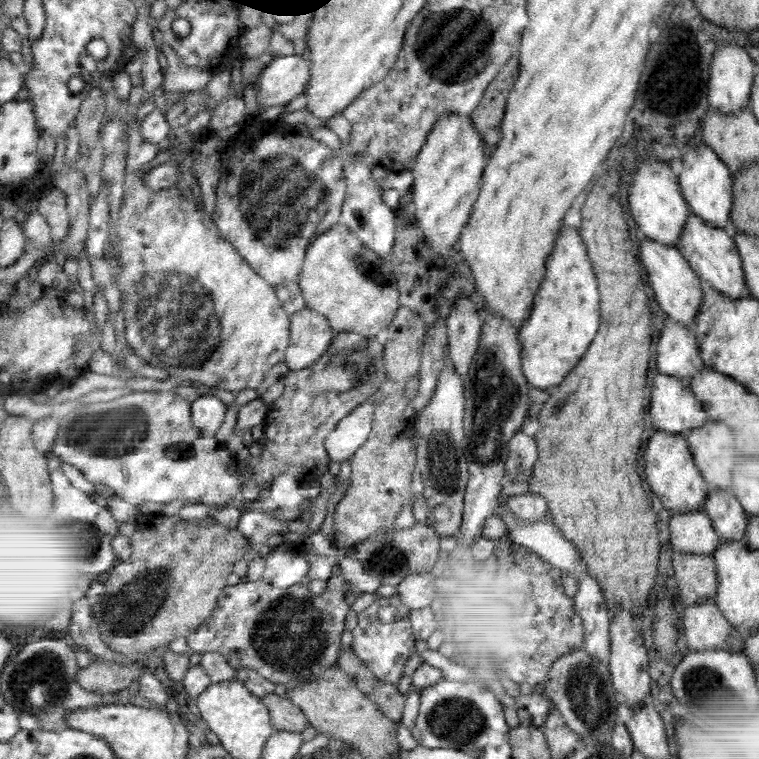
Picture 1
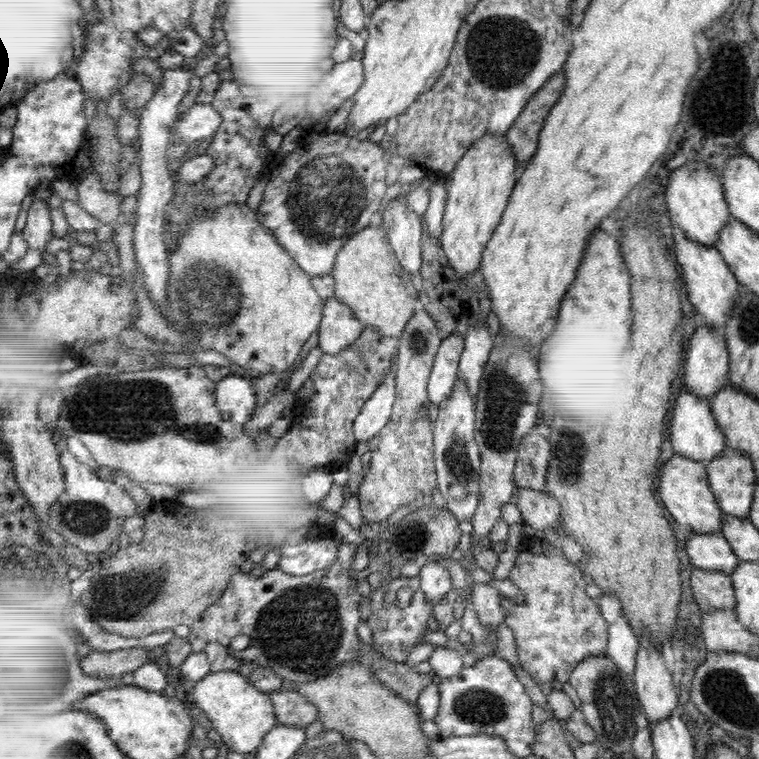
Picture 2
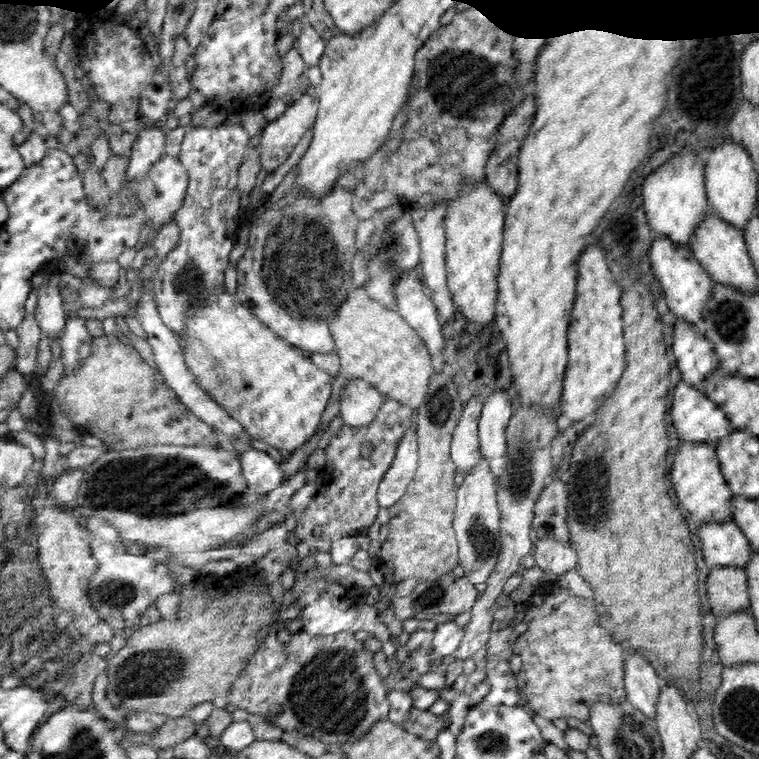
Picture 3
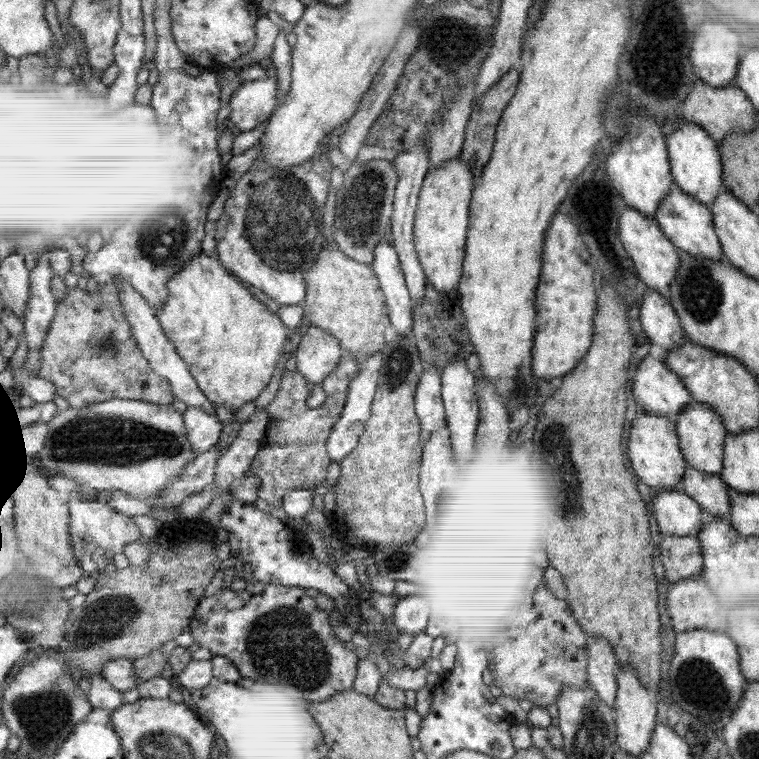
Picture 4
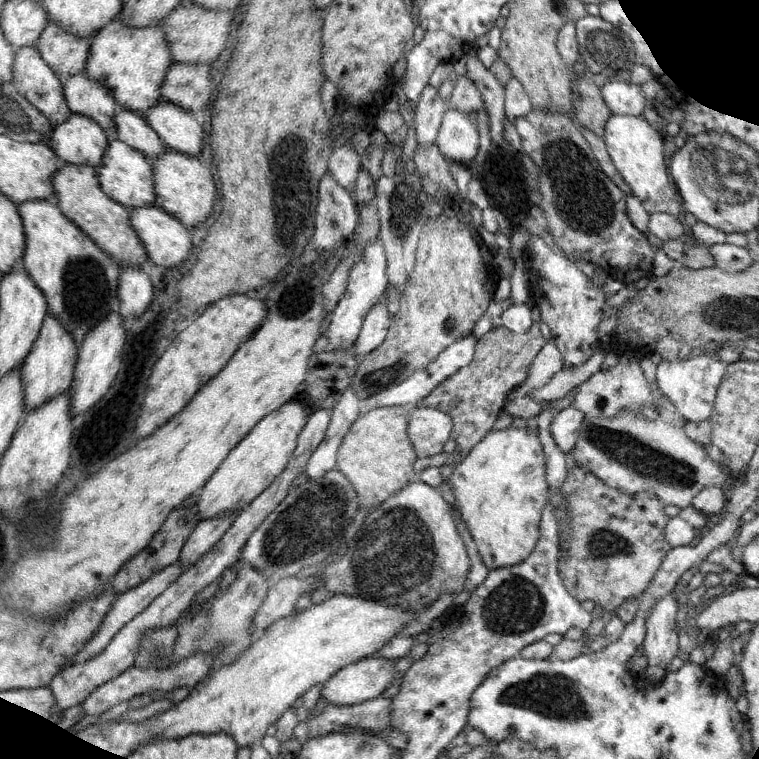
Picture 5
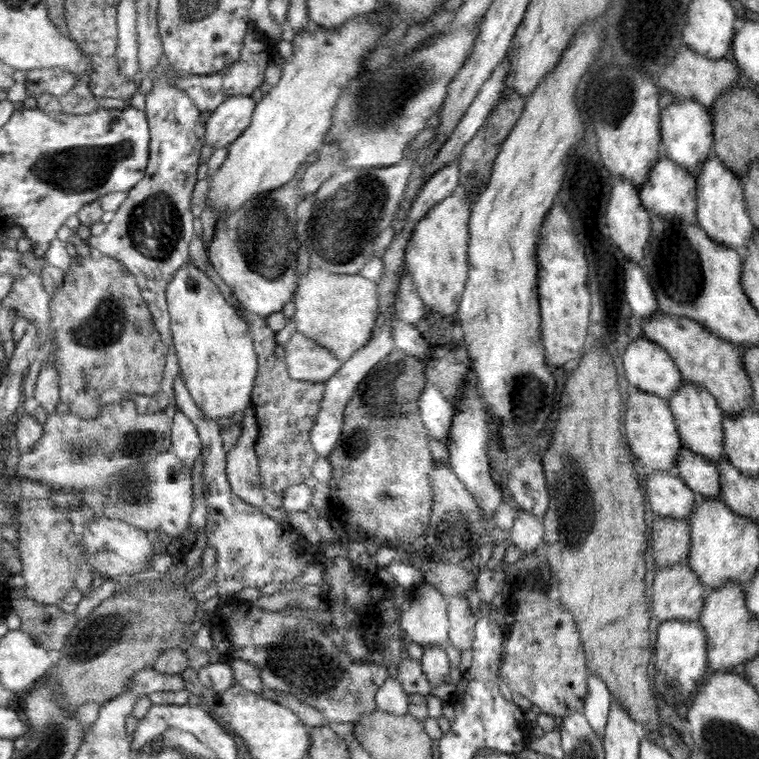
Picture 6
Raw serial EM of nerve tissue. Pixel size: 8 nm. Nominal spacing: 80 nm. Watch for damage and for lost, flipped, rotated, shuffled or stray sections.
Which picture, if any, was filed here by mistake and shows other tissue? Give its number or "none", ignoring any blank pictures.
none

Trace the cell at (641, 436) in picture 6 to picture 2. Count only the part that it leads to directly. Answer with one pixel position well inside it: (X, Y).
(691, 504)

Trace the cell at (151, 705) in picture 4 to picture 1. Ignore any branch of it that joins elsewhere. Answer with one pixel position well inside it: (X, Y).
(154, 742)

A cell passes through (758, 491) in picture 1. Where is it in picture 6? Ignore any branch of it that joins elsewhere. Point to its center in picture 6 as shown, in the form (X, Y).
(747, 440)

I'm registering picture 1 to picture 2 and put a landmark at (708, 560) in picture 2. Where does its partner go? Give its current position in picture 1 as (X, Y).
(686, 535)

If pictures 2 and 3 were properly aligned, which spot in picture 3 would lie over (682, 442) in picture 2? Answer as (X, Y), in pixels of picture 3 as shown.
(693, 434)

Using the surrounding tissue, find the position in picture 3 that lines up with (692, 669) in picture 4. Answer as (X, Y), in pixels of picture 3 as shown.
(737, 698)

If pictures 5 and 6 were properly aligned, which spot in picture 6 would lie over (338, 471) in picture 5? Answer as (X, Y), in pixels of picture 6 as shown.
(355, 271)

